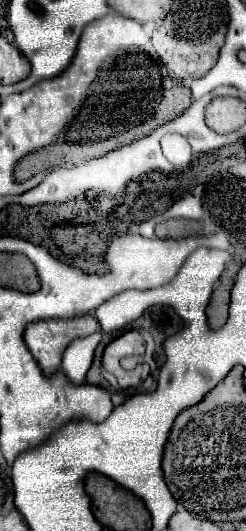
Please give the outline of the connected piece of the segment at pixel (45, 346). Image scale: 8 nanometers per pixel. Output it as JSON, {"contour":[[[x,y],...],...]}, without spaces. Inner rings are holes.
{"contour":[[[82,315],[74,319],[46,319],[34,321],[24,331],[24,341],[32,357],[42,367],[44,375],[52,375],[60,369],[64,349],[72,339],[92,335],[98,329],[94,315]]]}

